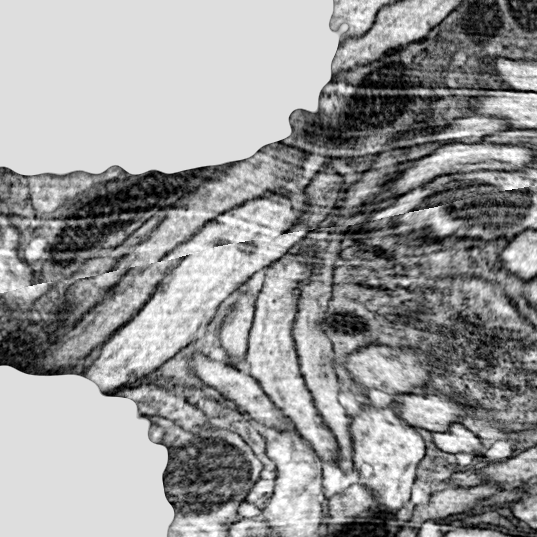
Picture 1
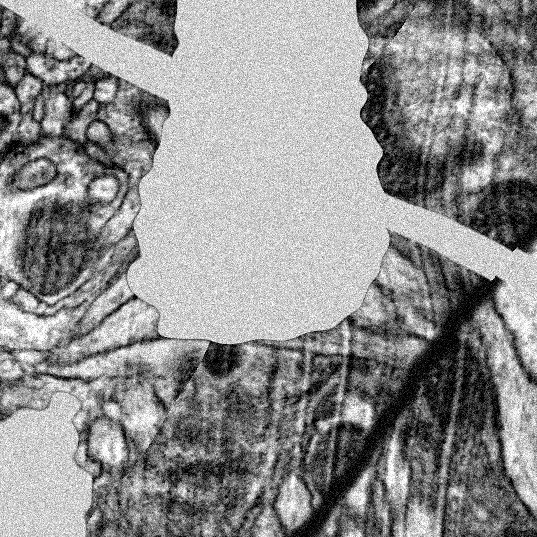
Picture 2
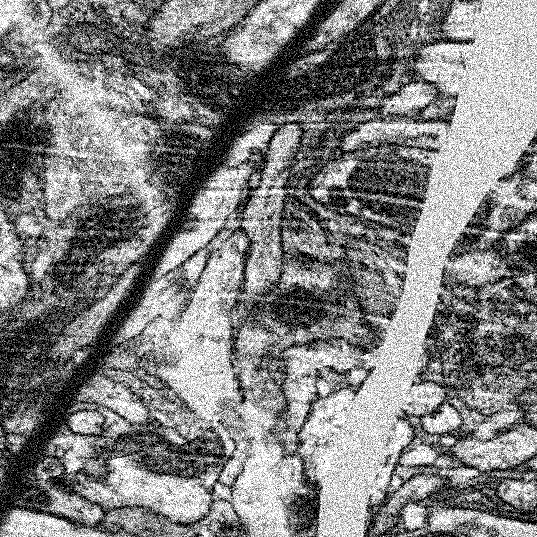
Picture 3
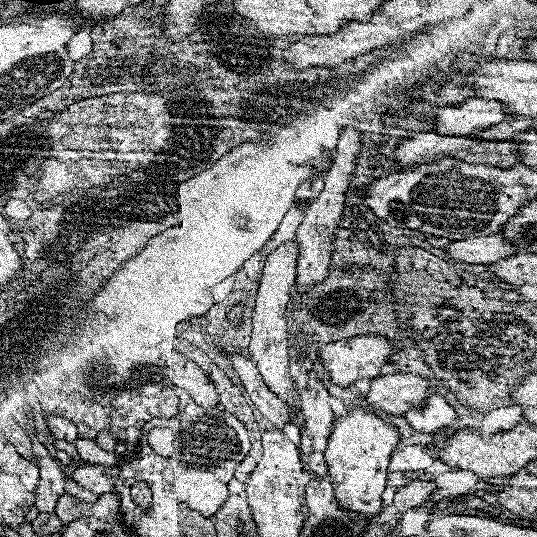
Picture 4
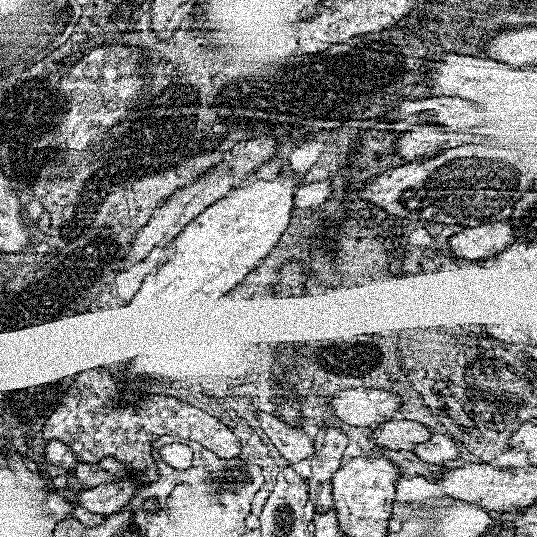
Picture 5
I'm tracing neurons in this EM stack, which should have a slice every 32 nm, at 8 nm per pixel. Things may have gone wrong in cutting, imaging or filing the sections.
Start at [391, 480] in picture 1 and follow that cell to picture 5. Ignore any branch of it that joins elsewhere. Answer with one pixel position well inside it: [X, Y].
[362, 488]

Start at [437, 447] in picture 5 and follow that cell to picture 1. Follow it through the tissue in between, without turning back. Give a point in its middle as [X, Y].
[461, 441]

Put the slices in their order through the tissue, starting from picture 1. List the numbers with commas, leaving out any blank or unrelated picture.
1, 2, 3, 4, 5

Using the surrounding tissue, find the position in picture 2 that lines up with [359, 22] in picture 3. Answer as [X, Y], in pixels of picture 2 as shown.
[493, 386]

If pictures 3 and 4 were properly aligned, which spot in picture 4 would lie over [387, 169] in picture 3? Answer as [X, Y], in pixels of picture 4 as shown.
[448, 186]

